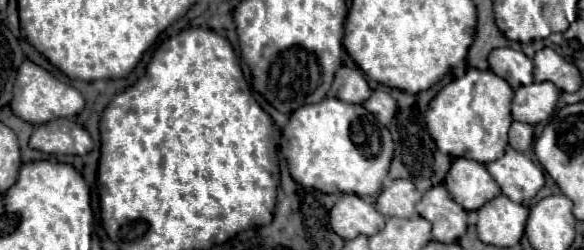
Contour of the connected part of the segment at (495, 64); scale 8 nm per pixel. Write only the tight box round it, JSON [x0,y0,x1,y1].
[488,48,532,90]

